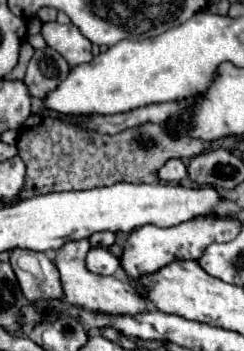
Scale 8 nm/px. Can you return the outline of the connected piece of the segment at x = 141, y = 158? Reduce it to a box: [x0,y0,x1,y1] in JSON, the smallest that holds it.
[18,115,210,199]

